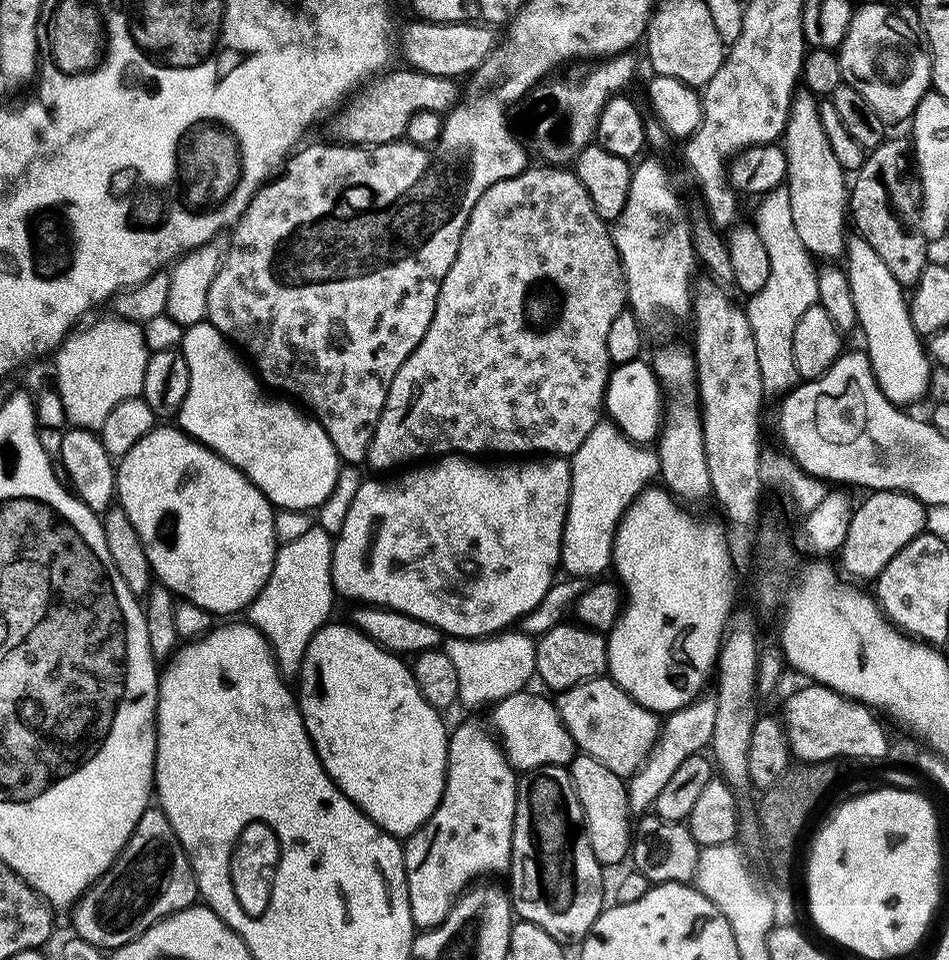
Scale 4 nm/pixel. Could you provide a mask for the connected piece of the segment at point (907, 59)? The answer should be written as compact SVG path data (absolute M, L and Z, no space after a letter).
M868 4L865 6L857 7L856 17L854 22L850 26L850 30L846 34L844 39L844 45L838 50L840 59L840 66L843 72L843 79L851 83L854 90L858 90L858 94L862 94L862 98L866 98L866 102L870 102L870 106L874 106L874 114L878 114L878 118L882 118L882 122L885 126L892 126L892 124L900 124L903 122L911 121L915 116L918 106L922 101L930 95L933 91L932 81L932 51L929 45L926 43L926 35L924 31L924 25L921 24L919 11L913 10L912 12L908 8L891 8L888 4Z

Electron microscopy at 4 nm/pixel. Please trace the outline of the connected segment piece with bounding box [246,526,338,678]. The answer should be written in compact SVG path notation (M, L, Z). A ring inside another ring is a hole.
M313 526L308 534L294 542L281 543L270 582L266 582L262 594L258 594L246 613L252 627L268 639L280 675L285 678L299 677L310 642L333 619L332 607L338 603L336 587L332 584L335 549L333 533L319 526Z

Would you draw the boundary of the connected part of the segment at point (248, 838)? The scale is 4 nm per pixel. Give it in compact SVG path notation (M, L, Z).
M255 816L236 832L232 839L232 852L228 852L228 885L232 887L232 900L238 901L241 912L263 914L270 910L274 894L274 878L278 878L280 867L284 865L284 840L276 832L272 820Z

